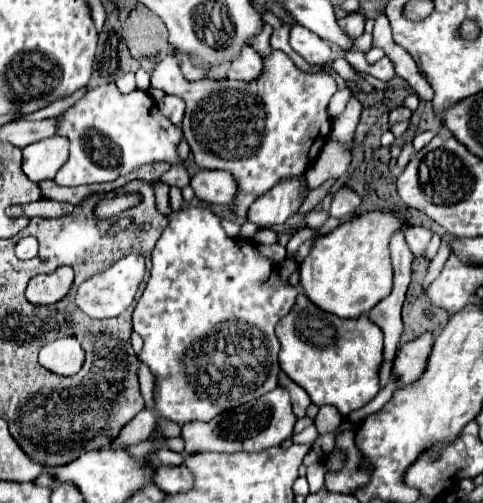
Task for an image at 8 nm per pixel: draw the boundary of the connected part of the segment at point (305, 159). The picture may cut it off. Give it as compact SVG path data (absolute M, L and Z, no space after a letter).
M273 51L271 57L265 61L265 75L261 79L255 79L253 83L241 83L233 79L225 79L221 83L217 81L187 81L179 69L177 55L169 53L153 71L151 75L151 87L163 89L171 95L181 97L187 103L185 119L183 119L183 137L189 143L195 163L201 169L221 169L229 171L237 179L237 195L231 203L231 211L243 219L247 215L247 207L273 189L279 181L301 177L309 165L317 159L321 149L325 147L331 131L331 121L327 115L327 103L337 91L337 83L331 77L329 69L323 69L321 75L303 73L295 67L295 63L283 53Z

